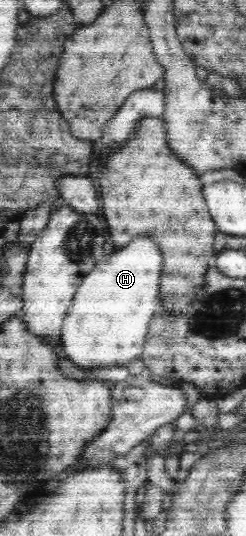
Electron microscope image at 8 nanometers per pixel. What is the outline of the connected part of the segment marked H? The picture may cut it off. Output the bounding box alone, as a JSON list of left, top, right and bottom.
[63,238,163,368]

